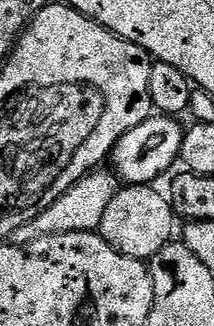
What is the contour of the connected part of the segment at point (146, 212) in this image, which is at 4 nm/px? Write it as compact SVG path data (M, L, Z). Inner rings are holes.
M154 184L120 188L113 195L113 203L105 207L105 215L97 230L99 236L105 238L121 255L144 263L150 262L157 251L161 251L161 247L172 244L174 237L171 236L174 235L177 224L170 200L164 194L162 197L155 188Z

